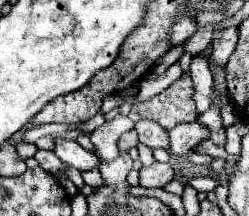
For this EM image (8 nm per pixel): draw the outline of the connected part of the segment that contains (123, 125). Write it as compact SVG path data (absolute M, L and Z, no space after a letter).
M117 115L115 119L105 121L99 129L95 129L93 133L89 133L89 137L91 137L93 145L95 145L95 153L99 155L99 159L103 159L103 161L115 159L119 155L119 151L117 151L117 139L125 131L133 129L133 125L135 123L129 117Z

